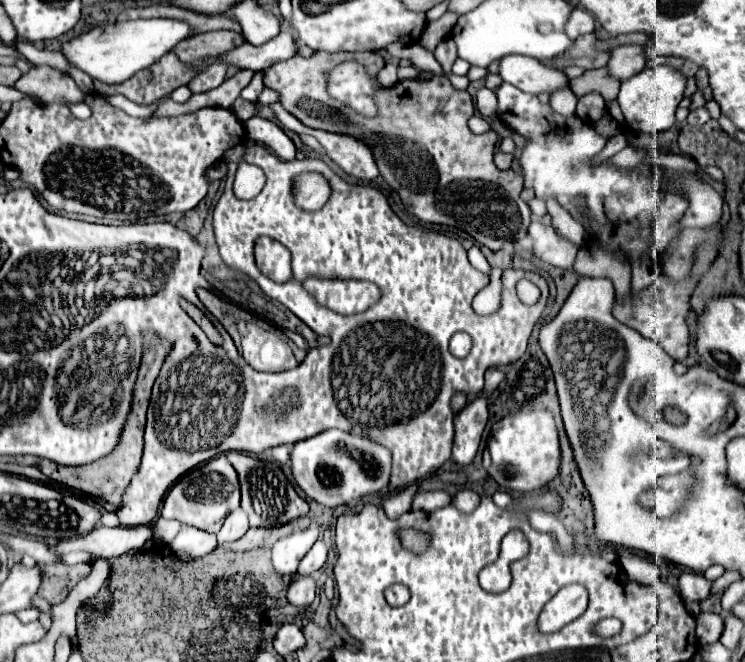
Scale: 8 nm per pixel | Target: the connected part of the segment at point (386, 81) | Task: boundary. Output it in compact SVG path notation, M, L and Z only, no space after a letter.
M387 63L378 74L378 81L384 87L391 87L398 82L397 65Z

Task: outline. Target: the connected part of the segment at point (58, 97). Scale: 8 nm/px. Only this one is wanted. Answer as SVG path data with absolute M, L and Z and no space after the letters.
M50 66L30 68L30 72L16 82L16 88L26 94L38 96L46 104L50 102L76 104L76 102L84 102L86 96L68 74L54 70Z

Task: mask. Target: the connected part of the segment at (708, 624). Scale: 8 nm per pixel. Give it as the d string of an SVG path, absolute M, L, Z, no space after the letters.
M701 612L696 617L696 636L702 646L712 644L720 638L722 630L722 618L714 612Z

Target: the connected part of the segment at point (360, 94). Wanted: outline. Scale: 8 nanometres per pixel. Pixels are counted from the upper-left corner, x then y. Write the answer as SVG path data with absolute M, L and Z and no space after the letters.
M344 62L330 72L328 92L336 96L336 100L348 104L350 108L362 112L364 116L374 116L376 106L372 100L374 84L368 80L368 74L358 62Z

